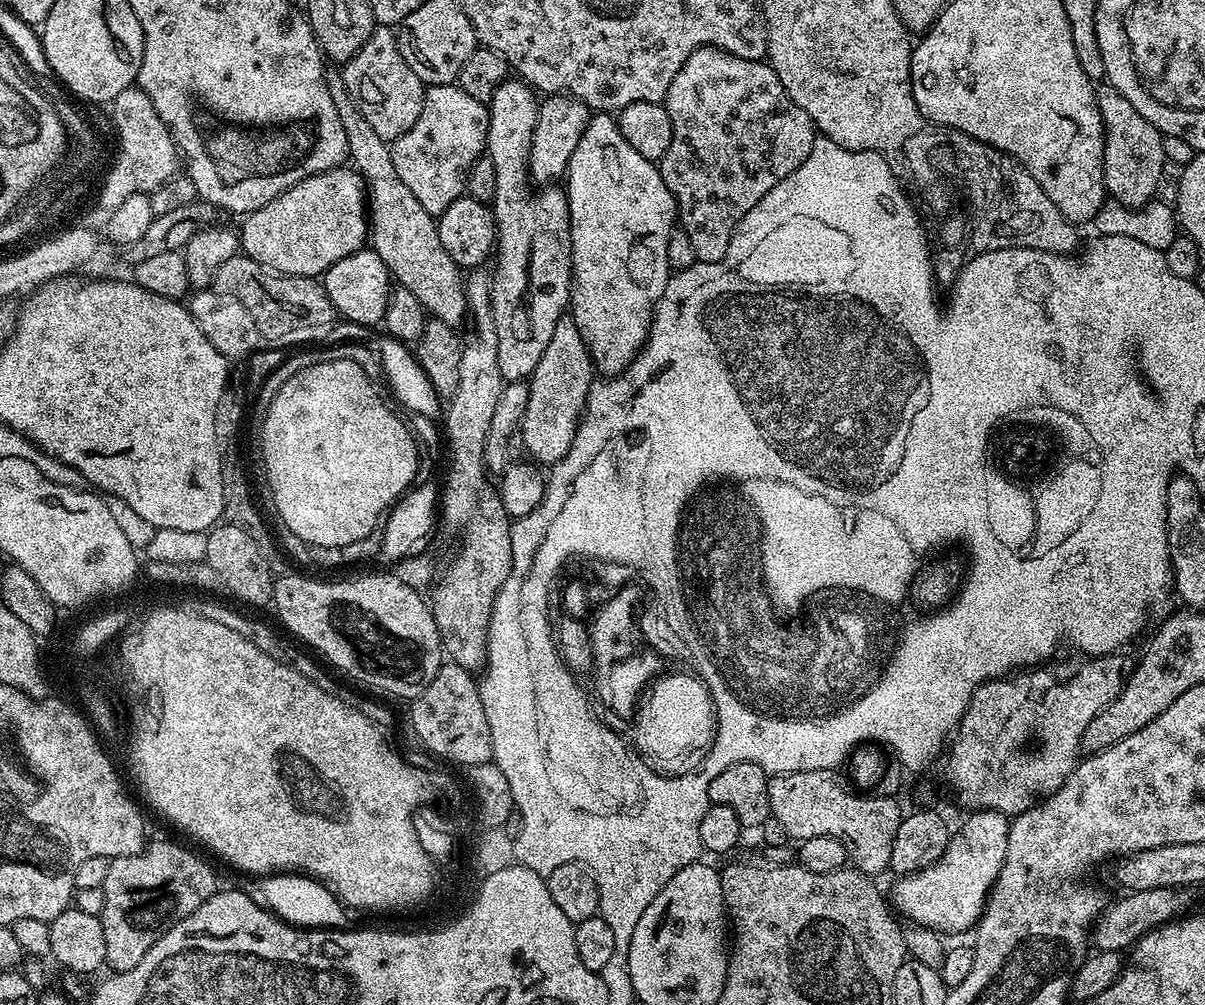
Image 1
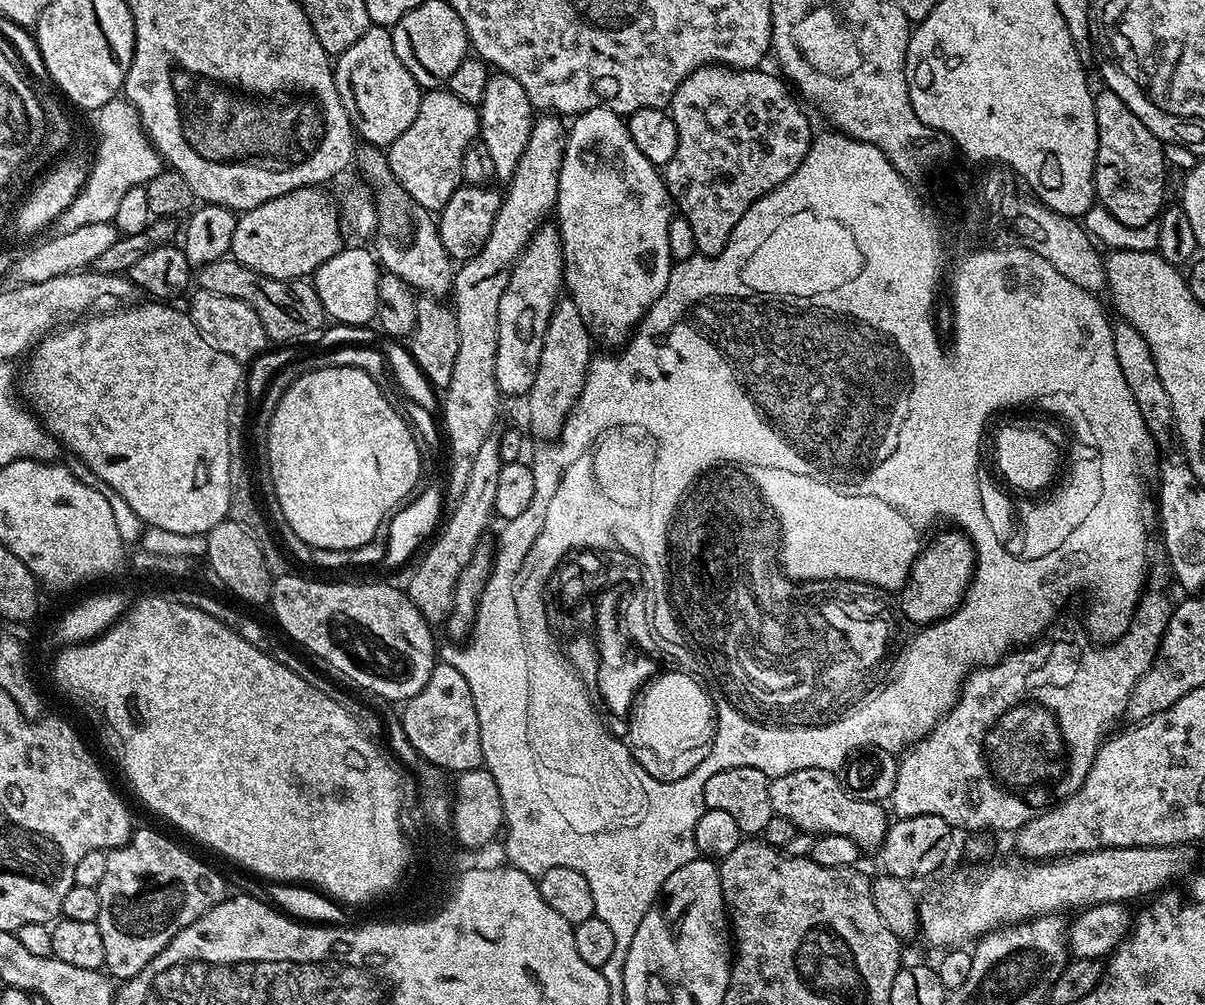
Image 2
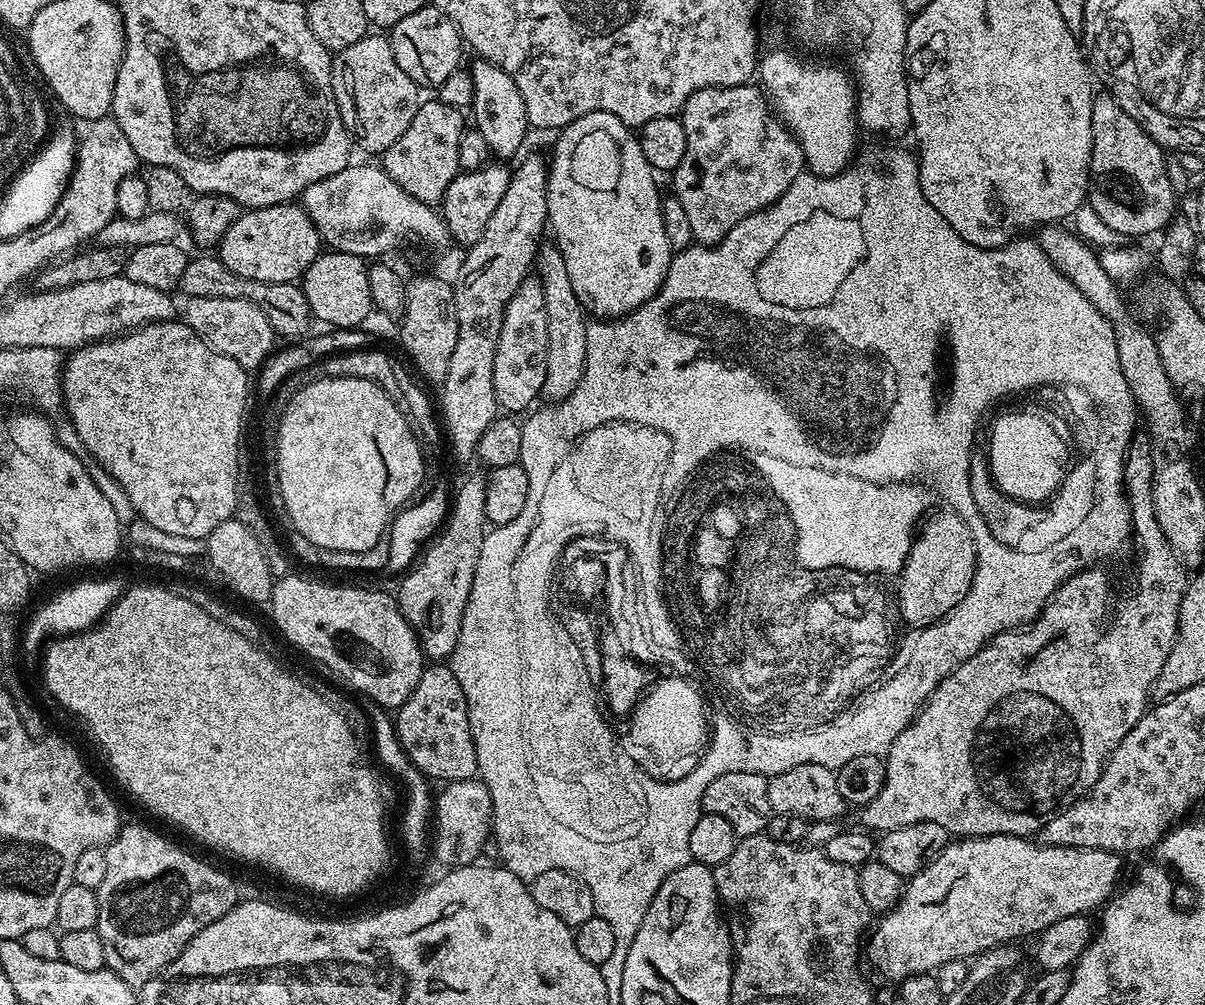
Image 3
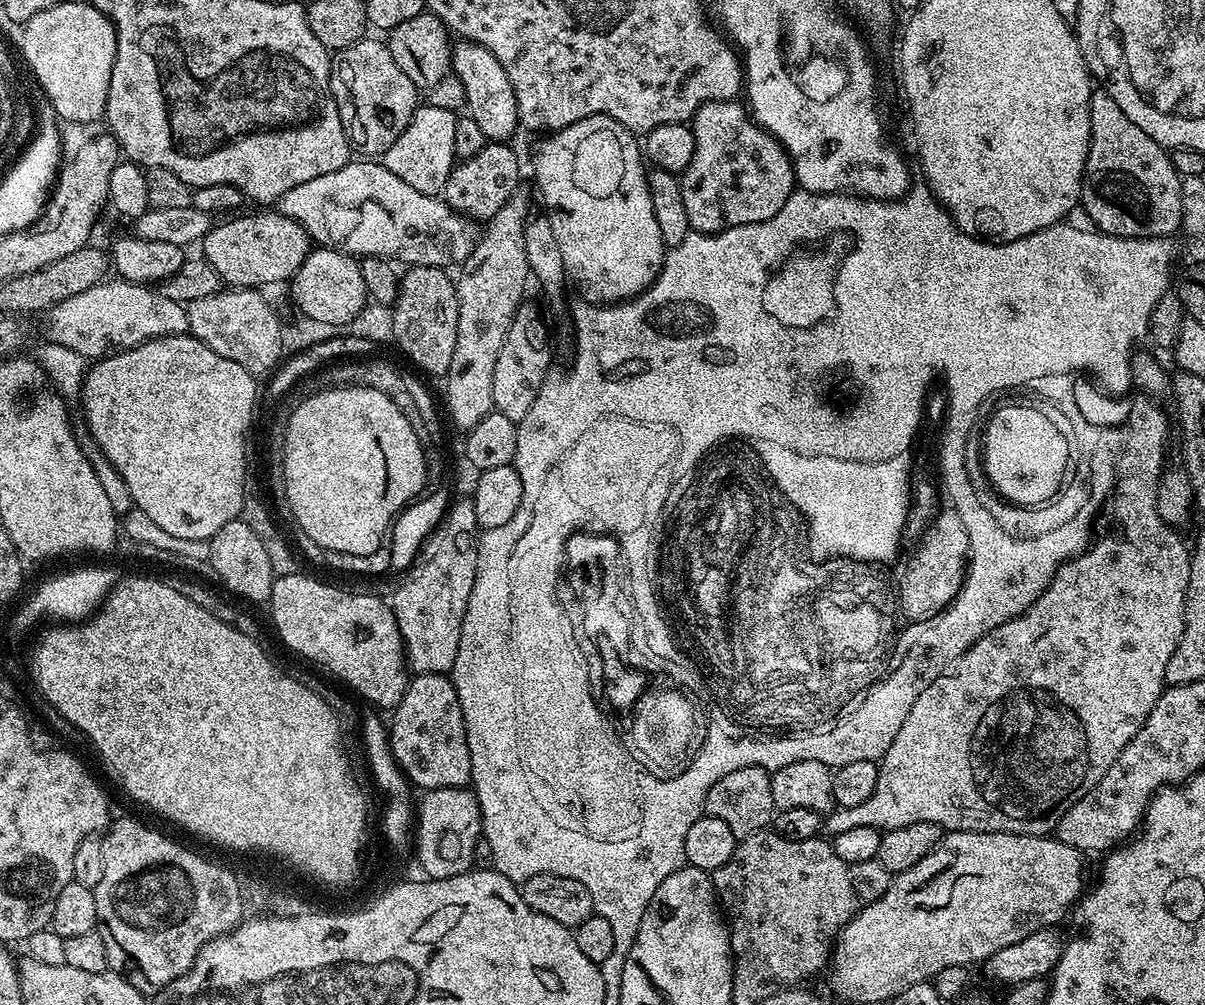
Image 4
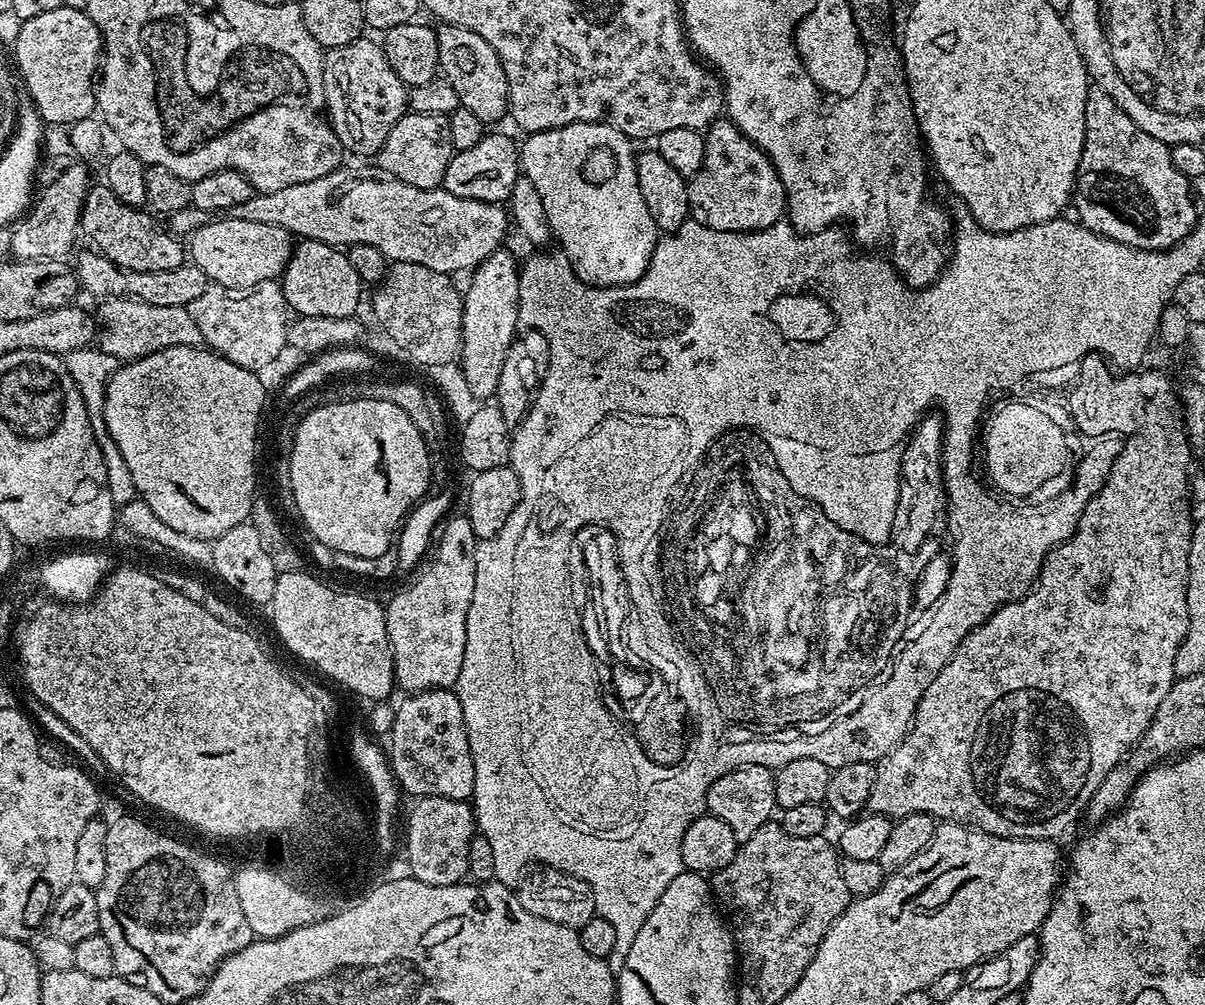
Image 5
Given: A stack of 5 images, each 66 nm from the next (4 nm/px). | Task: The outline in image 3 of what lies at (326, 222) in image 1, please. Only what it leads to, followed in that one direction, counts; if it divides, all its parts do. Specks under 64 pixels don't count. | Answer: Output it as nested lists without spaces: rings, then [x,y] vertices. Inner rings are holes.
[[[296,202],[241,211],[218,245],[218,255],[226,270],[234,270],[242,280],[271,284],[299,281],[321,251],[319,230]]]

